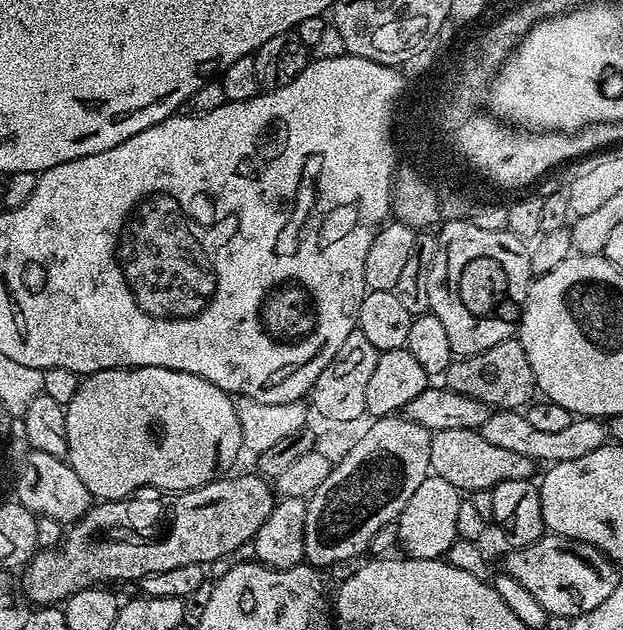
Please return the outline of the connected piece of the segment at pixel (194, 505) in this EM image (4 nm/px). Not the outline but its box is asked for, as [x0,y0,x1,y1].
[20,471,276,607]

